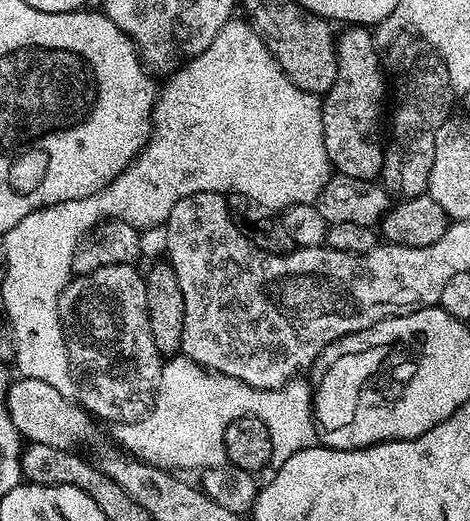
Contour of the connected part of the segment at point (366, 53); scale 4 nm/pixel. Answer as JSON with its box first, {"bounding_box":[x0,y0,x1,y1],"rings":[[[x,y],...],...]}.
{"bounding_box":[321,27,387,181],"rings":[[[345,27],[340,30],[339,36],[336,38],[337,42],[337,78],[333,86],[329,88],[328,93],[324,94],[321,110],[323,111],[323,139],[327,147],[327,155],[329,156],[329,164],[340,176],[350,177],[351,179],[363,179],[364,181],[371,181],[381,176],[381,168],[385,162],[385,145],[383,144],[383,137],[381,141],[381,104],[386,104],[387,101],[387,77],[383,72],[383,57],[377,54],[379,48],[378,42],[375,40],[374,34],[365,27]]]}

